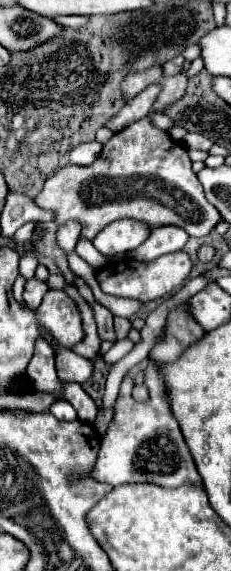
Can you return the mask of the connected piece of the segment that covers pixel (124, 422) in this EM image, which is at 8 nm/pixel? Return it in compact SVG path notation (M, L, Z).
M155 362L147 366L145 382L149 388L149 400L135 402L133 396L128 394L126 382L122 380L117 402L113 406L113 418L107 426L107 432L101 436L97 462L87 476L113 488L137 482L157 484L163 488L179 488L183 484L201 486L201 476L197 474L195 462L189 454L189 448L185 446L183 434L175 418L169 414L167 390Z

